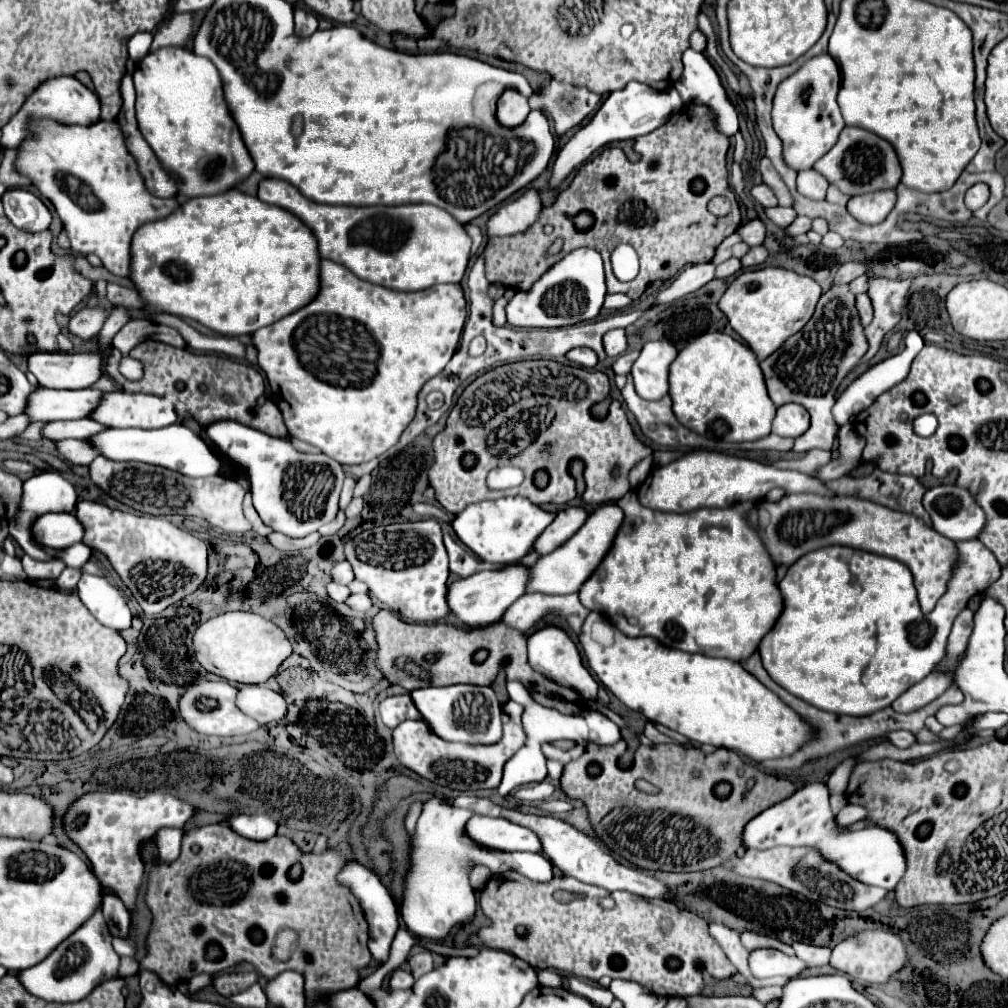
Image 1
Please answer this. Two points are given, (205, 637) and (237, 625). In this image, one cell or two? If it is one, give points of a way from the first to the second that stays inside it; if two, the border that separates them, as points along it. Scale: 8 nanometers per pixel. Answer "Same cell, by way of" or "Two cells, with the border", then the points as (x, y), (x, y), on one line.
Same cell, by way of (221, 631)

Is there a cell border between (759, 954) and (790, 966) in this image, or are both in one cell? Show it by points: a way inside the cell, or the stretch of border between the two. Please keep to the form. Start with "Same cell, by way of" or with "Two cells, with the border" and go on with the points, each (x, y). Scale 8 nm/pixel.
Same cell, by way of (774, 963)

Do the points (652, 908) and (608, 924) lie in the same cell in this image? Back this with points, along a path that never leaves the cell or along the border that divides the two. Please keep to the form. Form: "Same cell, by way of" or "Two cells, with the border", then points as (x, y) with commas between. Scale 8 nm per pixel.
Same cell, by way of (627, 914)

